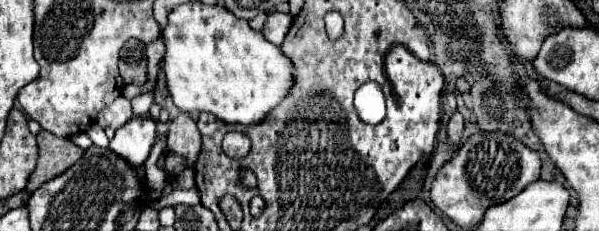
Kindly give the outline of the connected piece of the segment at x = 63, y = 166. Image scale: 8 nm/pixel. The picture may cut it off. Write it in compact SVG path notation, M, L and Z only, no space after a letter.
M44 129L36 137L38 137L38 151L40 153L38 153L38 165L26 185L26 189L30 189L30 193L36 191L40 185L44 185L46 181L50 181L52 177L64 173L84 153L70 139L52 137L52 133L48 133Z

